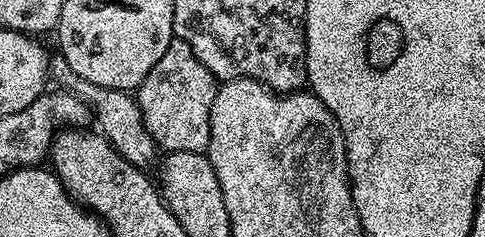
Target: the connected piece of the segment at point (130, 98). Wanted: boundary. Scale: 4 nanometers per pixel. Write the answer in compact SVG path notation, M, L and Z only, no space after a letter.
M60 52L51 55L50 73L51 79L54 82L57 81L59 87L72 92L87 102L87 105L93 110L95 121L98 120L99 131L126 161L132 162L138 167L146 168L154 158L157 159L157 144L144 126L137 99L133 95L127 92L113 91L110 88L98 87L95 83L80 78Z

